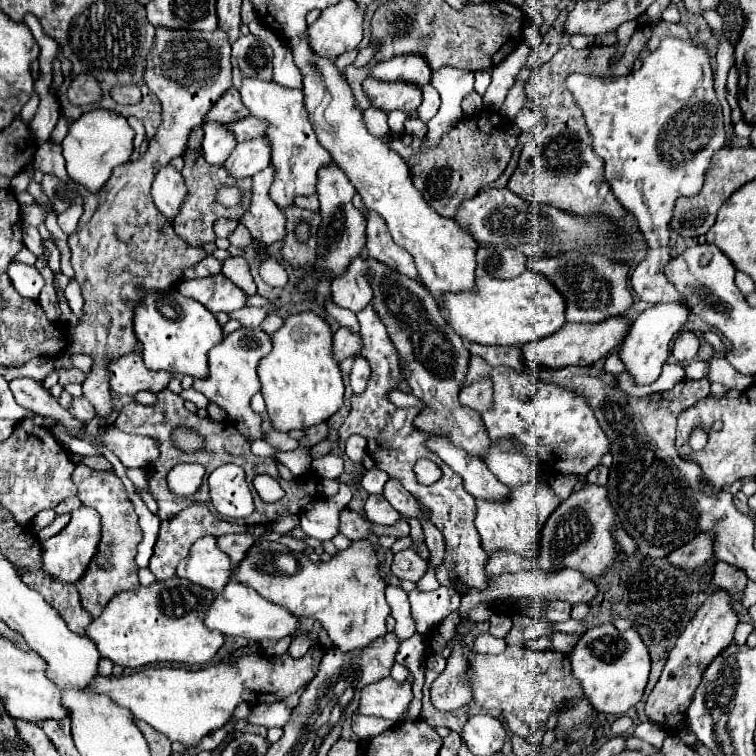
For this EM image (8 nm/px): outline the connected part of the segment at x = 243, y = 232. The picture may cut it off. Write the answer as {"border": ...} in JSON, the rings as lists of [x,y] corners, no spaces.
{"border":[[[239,224],[237,228],[228,236],[230,244],[240,247],[247,248],[251,243],[252,236],[245,226]]]}

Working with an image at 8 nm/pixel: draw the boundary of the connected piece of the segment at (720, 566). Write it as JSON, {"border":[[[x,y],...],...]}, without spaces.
{"border":[[[718,561],[715,565],[712,582],[734,594],[744,591],[747,577],[742,570],[733,568],[723,561]]]}

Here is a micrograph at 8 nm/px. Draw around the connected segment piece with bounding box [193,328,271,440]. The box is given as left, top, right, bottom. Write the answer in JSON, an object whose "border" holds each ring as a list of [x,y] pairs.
{"border":[[[241,328],[233,334],[225,336],[223,342],[209,352],[209,380],[195,380],[193,388],[207,396],[211,402],[219,404],[227,414],[235,428],[247,440],[265,440],[265,432],[261,430],[263,416],[255,414],[249,406],[249,400],[255,392],[259,392],[257,366],[261,356],[271,352],[271,336],[261,328]]]}

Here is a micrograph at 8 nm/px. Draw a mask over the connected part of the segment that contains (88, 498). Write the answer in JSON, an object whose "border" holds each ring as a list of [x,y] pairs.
{"border":[[[79,464],[73,472],[73,482],[79,488],[79,498],[85,506],[95,508],[101,516],[101,544],[97,546],[97,554],[93,556],[89,568],[85,570],[85,576],[77,580],[77,590],[81,596],[81,606],[91,614],[97,616],[101,608],[117,594],[125,590],[133,590],[139,586],[137,580],[137,544],[141,542],[141,532],[137,526],[137,514],[133,508],[133,502],[129,500],[123,482],[113,472],[97,472],[91,470],[85,464]]]}

